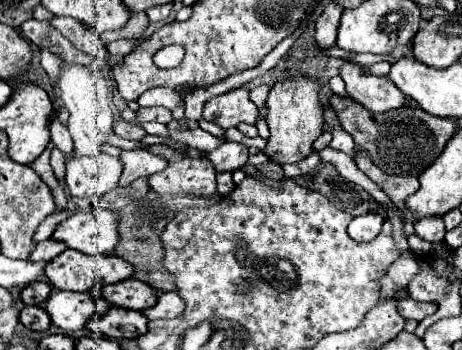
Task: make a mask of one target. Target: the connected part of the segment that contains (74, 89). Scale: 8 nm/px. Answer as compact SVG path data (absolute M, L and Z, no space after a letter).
M61 63L61 73L55 79L55 87L59 91L59 99L63 107L69 111L69 133L75 141L75 153L81 155L97 155L101 145L107 143L107 137L113 135L113 111L109 105L109 89L105 79L91 71L87 65L77 63Z

